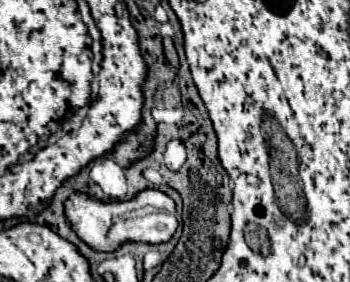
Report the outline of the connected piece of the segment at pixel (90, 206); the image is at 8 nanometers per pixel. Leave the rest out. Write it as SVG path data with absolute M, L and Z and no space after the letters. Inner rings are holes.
M156 188L140 190L130 200L112 202L102 202L84 192L76 192L64 202L64 214L78 238L96 252L114 252L126 242L162 244L168 242L178 228L174 200Z

